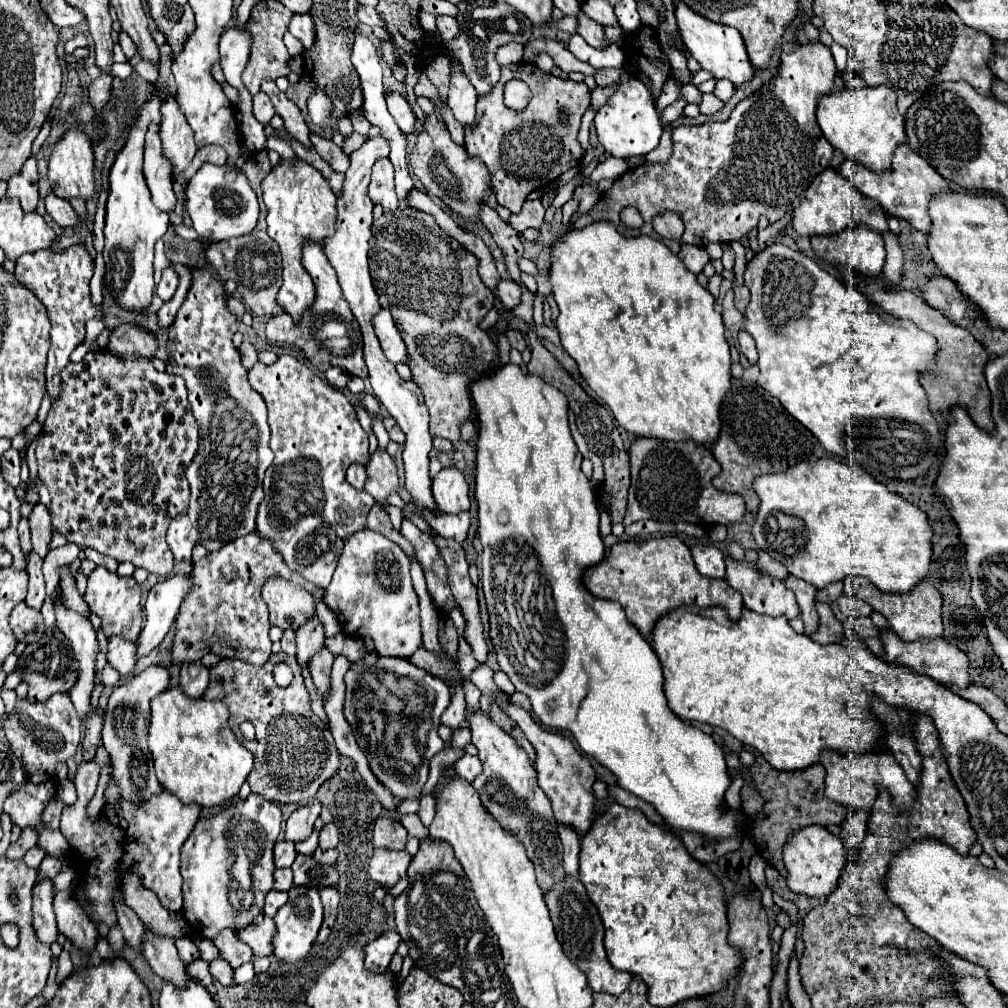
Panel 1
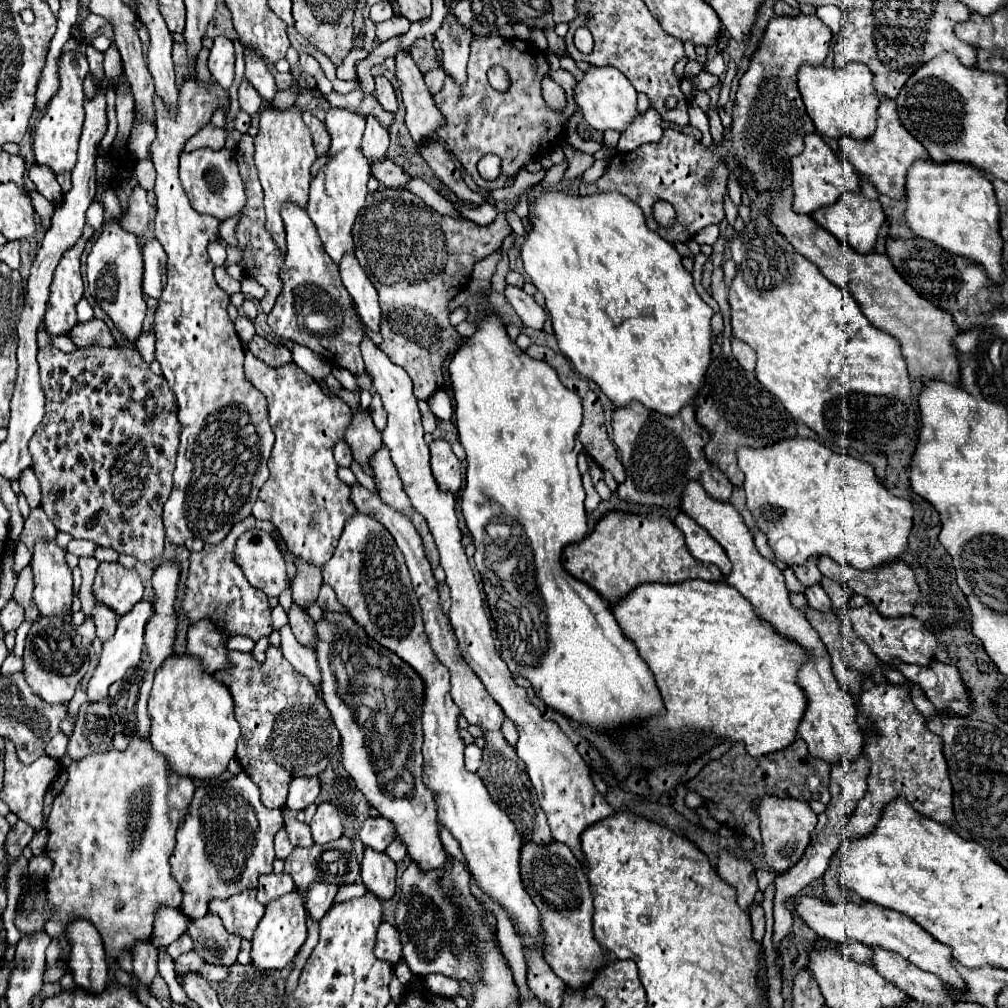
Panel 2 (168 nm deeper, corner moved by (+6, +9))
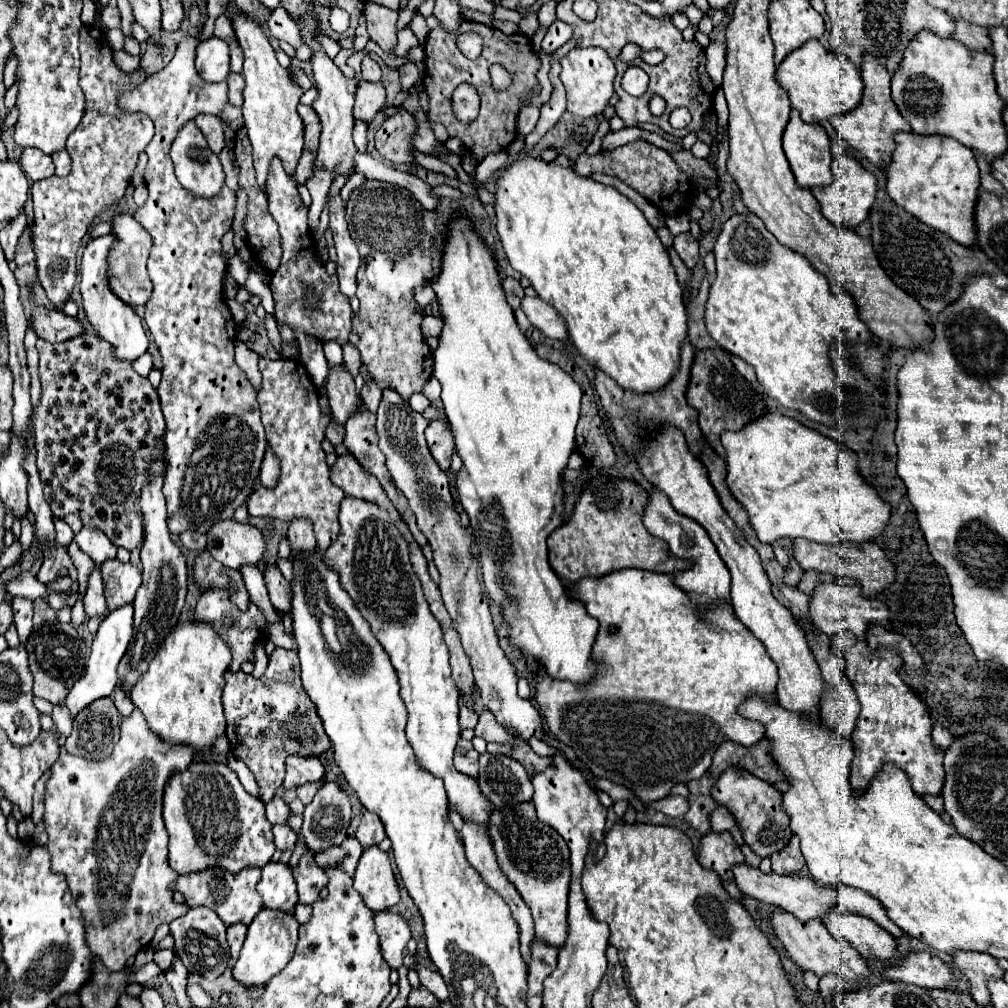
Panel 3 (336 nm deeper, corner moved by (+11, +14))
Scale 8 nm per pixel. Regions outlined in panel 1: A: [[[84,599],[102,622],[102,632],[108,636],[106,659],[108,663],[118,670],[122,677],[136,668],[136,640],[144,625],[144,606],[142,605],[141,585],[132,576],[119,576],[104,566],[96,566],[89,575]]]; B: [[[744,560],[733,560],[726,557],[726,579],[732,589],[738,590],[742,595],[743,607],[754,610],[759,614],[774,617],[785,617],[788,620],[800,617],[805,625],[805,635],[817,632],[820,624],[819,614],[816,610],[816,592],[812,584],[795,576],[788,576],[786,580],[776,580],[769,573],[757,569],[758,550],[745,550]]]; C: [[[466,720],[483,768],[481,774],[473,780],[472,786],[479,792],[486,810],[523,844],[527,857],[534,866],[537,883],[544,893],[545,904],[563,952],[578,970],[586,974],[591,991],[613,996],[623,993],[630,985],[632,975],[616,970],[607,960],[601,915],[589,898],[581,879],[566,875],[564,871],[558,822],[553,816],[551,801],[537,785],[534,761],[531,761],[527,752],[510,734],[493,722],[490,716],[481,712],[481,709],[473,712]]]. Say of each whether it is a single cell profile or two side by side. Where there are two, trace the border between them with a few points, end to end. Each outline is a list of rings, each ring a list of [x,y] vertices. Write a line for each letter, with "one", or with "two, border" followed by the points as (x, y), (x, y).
A: two, border (108, 637), (120, 636), (135, 642)
B: two, border (784, 581), (794, 593), (799, 616)
C: two, border (566, 875), (555, 883), (544, 893)

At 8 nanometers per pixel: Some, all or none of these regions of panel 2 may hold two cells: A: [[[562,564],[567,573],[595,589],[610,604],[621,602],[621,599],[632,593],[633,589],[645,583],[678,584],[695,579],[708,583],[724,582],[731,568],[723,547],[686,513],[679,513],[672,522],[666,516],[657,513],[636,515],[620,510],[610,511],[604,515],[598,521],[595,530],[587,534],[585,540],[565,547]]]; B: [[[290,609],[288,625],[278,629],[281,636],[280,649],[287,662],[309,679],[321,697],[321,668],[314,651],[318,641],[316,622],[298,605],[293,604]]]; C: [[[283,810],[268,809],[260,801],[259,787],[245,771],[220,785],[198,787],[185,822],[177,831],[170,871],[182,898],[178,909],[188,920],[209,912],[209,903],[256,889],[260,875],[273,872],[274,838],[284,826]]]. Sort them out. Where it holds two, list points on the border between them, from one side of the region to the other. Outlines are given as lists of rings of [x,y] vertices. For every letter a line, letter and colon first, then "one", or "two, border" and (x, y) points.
A: two, border (674, 522), (682, 533), (688, 552), (700, 562), (714, 564), (725, 576)
B: two, border (288, 624), (293, 636), (301, 644), (313, 649)
C: one

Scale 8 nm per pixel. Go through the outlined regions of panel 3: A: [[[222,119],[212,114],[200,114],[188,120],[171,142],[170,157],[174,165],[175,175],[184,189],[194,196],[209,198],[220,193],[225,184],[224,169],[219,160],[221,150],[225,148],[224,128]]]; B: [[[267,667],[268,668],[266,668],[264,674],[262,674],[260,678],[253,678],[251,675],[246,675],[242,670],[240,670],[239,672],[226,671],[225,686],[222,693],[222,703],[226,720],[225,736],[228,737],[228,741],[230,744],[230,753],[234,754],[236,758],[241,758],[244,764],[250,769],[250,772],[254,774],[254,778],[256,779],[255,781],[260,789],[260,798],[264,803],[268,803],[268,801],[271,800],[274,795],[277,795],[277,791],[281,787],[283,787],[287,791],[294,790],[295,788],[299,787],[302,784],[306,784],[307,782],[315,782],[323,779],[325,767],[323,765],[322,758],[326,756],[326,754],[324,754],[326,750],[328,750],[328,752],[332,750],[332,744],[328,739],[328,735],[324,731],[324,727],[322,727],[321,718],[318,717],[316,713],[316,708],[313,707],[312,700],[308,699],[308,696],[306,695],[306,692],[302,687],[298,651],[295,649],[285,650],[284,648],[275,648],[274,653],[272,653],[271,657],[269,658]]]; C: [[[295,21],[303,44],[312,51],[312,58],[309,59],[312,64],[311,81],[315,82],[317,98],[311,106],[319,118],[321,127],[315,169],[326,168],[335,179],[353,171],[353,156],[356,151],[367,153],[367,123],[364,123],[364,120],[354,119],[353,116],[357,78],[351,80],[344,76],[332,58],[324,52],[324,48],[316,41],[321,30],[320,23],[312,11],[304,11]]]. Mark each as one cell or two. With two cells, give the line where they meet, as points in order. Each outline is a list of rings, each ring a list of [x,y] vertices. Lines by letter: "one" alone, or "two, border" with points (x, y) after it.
A: two, border (195, 119), (194, 123), (205, 137), (207, 145), (218, 155)
B: two, border (321, 758), (316, 755), (291, 754), (284, 761), (283, 786)
C: two, border (354, 119), (351, 136), (357, 150)

